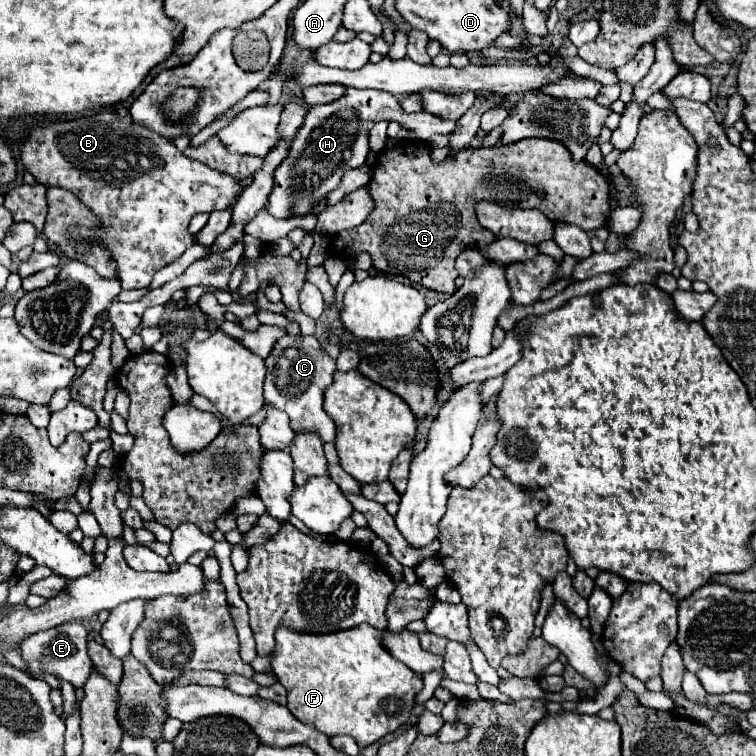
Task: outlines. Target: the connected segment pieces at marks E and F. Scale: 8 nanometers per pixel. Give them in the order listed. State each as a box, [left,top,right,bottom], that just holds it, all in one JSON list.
[[20,622,92,690],[272,626,422,748]]

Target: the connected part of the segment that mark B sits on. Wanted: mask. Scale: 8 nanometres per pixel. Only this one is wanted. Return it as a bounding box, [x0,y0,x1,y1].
[18,110,240,290]

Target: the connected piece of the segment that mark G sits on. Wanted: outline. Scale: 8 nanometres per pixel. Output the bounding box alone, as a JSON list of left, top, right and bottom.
[328,138,610,294]

